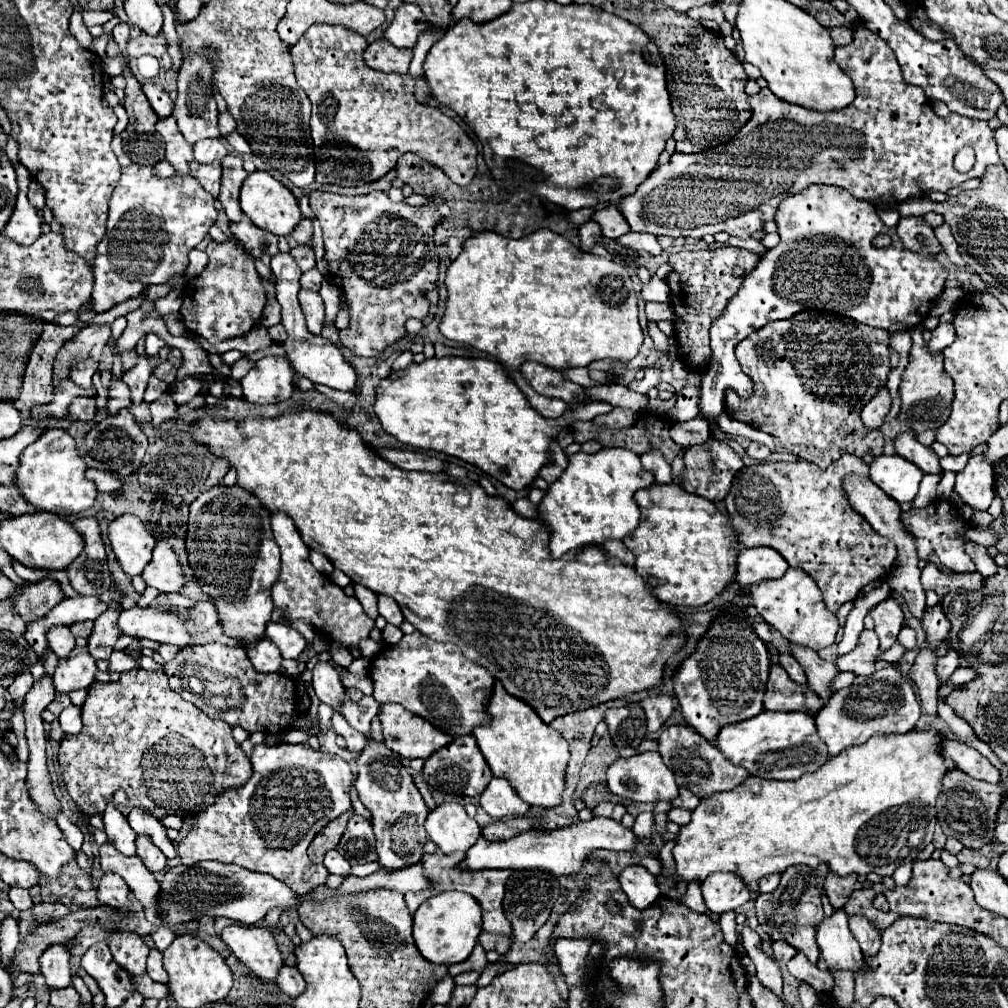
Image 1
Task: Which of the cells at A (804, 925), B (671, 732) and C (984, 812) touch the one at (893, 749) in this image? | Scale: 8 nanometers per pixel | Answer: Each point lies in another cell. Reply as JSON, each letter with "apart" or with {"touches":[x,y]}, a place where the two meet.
{"A":{"touches":[796,865]},"B":{"touches":[725,790]},"C":{"touches":[940,793]}}

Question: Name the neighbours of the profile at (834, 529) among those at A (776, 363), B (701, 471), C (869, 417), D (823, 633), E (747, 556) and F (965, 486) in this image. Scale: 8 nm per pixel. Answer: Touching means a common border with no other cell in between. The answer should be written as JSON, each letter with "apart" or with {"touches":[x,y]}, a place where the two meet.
{"A":{"touches":[831,462]},"B":{"touches":[731,484]},"C":"apart","D":{"touches":[816,586]},"E":{"touches":[770,548]},"F":"apart"}

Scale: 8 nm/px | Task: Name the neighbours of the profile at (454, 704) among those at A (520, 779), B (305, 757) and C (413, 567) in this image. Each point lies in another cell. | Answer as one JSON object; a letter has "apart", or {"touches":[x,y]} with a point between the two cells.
{"A":{"touches":[486,709]},"B":"apart","C":{"touches":[460,650]}}

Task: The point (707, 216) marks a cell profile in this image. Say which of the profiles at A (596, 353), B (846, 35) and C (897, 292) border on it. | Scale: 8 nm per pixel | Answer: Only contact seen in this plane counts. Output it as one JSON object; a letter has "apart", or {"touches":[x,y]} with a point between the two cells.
{"A":"apart","B":{"touches":[852,39]},"C":{"touches":[852,194]}}

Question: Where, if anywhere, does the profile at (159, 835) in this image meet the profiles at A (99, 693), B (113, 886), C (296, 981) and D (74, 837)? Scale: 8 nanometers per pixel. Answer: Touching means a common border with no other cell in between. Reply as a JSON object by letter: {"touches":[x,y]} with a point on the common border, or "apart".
{"A":{"touches":[144,810]},"B":"apart","C":"apart","D":"apart"}

